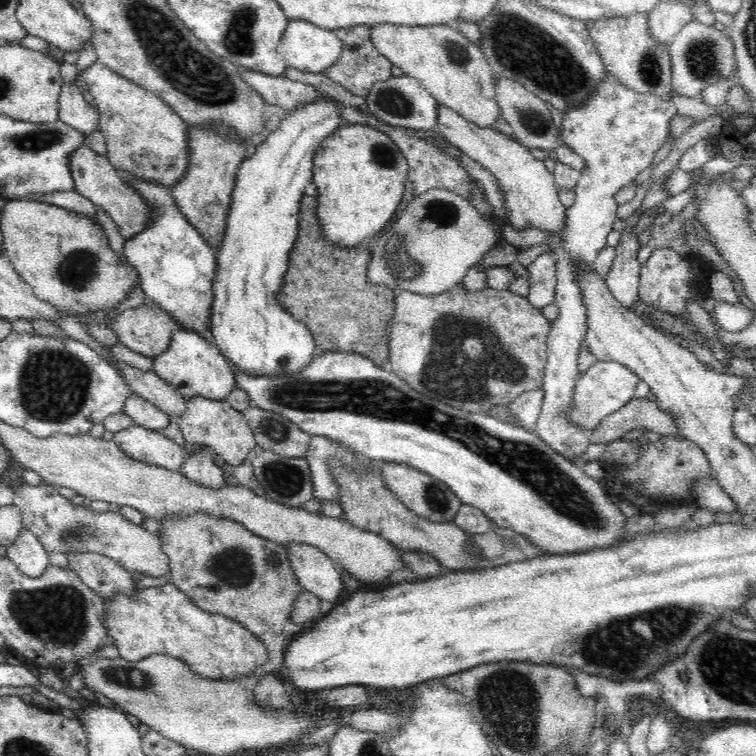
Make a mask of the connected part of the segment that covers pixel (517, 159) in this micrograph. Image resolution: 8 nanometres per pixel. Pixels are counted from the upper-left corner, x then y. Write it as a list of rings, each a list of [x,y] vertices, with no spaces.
[[[446,105],[437,108],[437,129],[452,145],[458,147],[464,154],[480,163],[498,181],[498,185],[505,196],[505,208],[508,210],[506,225],[513,226],[517,230],[524,228],[538,228],[539,230],[559,235],[566,228],[566,207],[559,199],[559,188],[556,186],[554,176],[547,170],[546,162],[532,156],[530,150],[520,142],[510,139],[504,133],[495,128],[481,128],[466,117],[458,114]]]

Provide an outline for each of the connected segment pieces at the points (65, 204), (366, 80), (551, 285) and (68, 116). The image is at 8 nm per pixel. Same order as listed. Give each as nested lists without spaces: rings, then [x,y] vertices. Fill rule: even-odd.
[[[76,190],[59,191],[50,194],[32,193],[28,196],[13,197],[12,199],[30,199],[55,204],[58,207],[74,211],[78,213],[78,215],[82,215],[94,221],[94,223],[101,225],[98,218],[96,218],[96,206],[85,196],[80,195]]]
[[[368,25],[337,28],[334,31],[338,38],[342,40],[342,52],[340,58],[333,65],[330,65],[330,68],[322,71],[324,76],[338,82],[352,94],[363,97],[367,96],[374,84],[392,77],[390,68],[393,64],[374,47],[374,43],[370,39],[370,27]]]
[[[552,252],[540,254],[527,266],[530,292],[526,299],[536,308],[544,308],[554,303],[557,288],[557,260]]]
[[[63,61],[60,65],[62,92],[58,98],[59,119],[84,134],[98,130],[99,112],[86,102],[86,96],[83,96],[75,85],[78,74],[76,63]]]

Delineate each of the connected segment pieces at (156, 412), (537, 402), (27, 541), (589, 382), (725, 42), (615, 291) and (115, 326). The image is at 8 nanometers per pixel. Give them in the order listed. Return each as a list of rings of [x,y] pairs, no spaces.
[[[135,393],[126,400],[124,412],[134,424],[154,432],[162,432],[172,421],[170,415]]]
[[[541,388],[528,390],[520,394],[508,407],[511,418],[514,418],[514,425],[532,432],[537,426],[538,417],[541,413],[545,392]]]
[[[24,526],[18,540],[6,550],[6,554],[24,574],[38,578],[50,565],[46,551],[38,537]]]
[[[597,360],[586,370],[576,374],[574,384],[574,404],[566,412],[566,417],[574,422],[584,432],[594,431],[607,416],[620,410],[628,401],[634,398],[636,384],[639,378],[618,362]]]
[[[692,19],[669,44],[672,78],[675,80],[673,94],[698,96],[708,86],[737,76],[734,41],[730,40],[728,29],[720,31],[714,25],[707,25]]]
[[[632,229],[621,231],[621,240],[616,246],[616,258],[610,272],[605,277],[608,291],[628,310],[636,308],[639,298],[639,283],[643,265],[637,259],[642,245],[632,233]]]
[[[146,302],[115,315],[111,329],[132,352],[160,356],[169,347],[174,332],[170,317],[160,306]]]

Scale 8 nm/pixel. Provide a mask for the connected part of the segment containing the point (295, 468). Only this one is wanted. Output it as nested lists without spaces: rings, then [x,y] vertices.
[[[256,445],[248,454],[252,461],[254,475],[264,487],[266,498],[287,507],[302,509],[302,506],[313,498],[313,482],[309,464],[305,457],[288,458]]]

